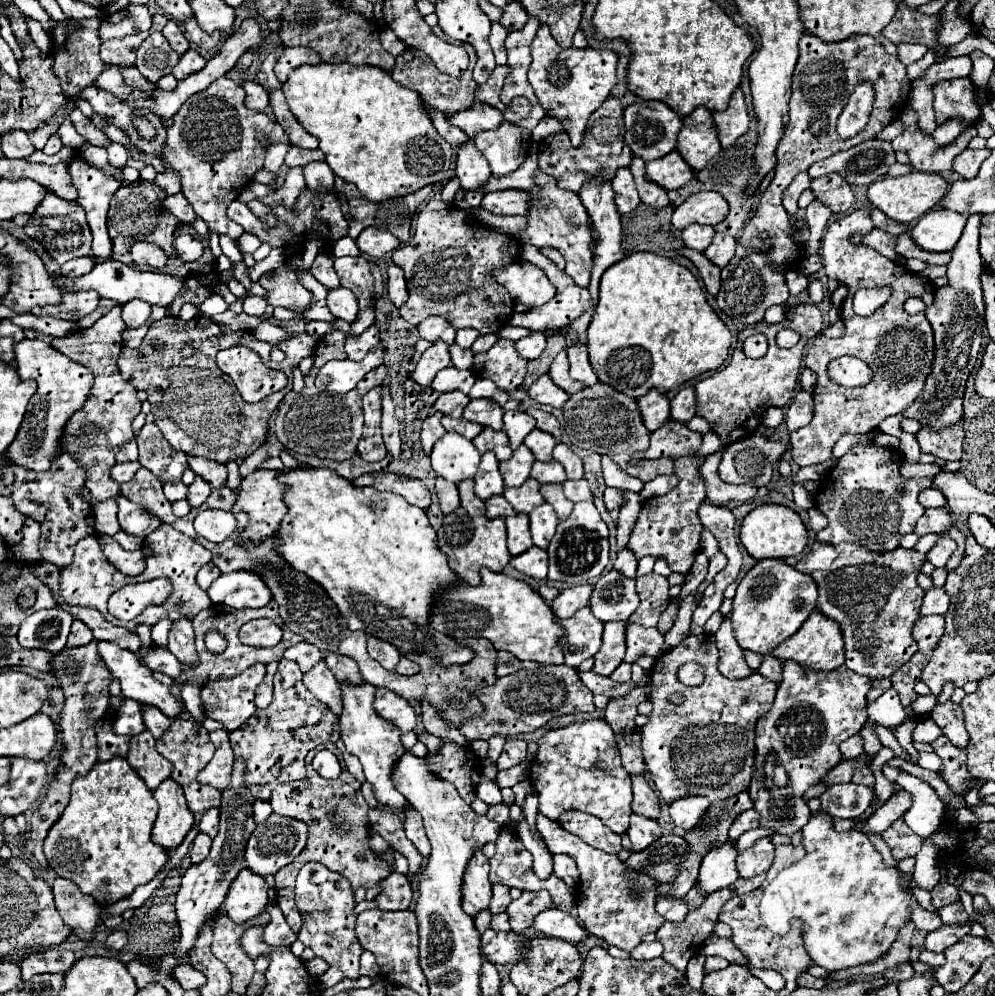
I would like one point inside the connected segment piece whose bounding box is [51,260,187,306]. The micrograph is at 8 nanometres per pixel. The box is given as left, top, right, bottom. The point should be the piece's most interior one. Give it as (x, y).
(115, 280)

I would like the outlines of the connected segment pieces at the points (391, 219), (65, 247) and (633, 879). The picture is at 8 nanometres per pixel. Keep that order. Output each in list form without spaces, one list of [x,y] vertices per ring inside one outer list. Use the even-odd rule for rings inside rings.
[[[345,184],[341,192],[337,192],[337,198],[341,202],[341,212],[349,224],[349,236],[355,240],[361,230],[369,228],[369,226],[375,226],[375,228],[381,228],[381,230],[387,230],[391,232],[393,236],[397,236],[403,244],[409,240],[409,230],[411,230],[411,222],[413,222],[413,216],[419,212],[423,200],[429,196],[429,188],[423,188],[415,194],[409,194],[409,196],[399,196],[399,198],[389,198],[389,200],[383,200],[383,202],[369,202],[361,196],[361,192],[357,190],[357,186],[353,184]]]
[[[51,194],[33,212],[31,222],[25,226],[25,232],[27,232],[27,236],[39,240],[43,244],[43,248],[59,264],[65,264],[71,258],[91,256],[91,228],[89,228],[87,220],[85,220],[83,206],[79,206],[77,202],[69,202],[69,200],[63,200],[63,198],[57,198],[55,194]]]
[[[537,814],[537,830],[541,832],[551,854],[567,854],[577,862],[579,882],[575,908],[577,918],[591,934],[611,946],[631,952],[645,934],[659,930],[665,918],[661,918],[655,910],[657,880],[645,872],[627,868],[627,864],[621,862],[617,854],[607,854],[585,844],[579,836],[567,832],[559,822],[551,822],[543,814]]]

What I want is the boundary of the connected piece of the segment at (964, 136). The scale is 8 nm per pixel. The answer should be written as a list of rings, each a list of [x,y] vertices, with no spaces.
[[[905,108],[901,120],[905,122],[905,130],[901,136],[893,138],[891,144],[895,152],[905,152],[909,156],[913,168],[925,172],[951,170],[955,156],[959,156],[967,148],[967,142],[977,136],[975,126],[967,126],[953,144],[939,148],[931,136],[925,136],[917,130],[917,114],[913,108]]]

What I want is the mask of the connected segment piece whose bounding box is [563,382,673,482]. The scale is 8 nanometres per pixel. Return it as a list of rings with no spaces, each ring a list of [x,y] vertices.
[[[597,382],[593,388],[583,388],[581,392],[573,394],[569,402],[563,406],[563,416],[565,416],[565,434],[569,436],[569,442],[573,446],[611,456],[611,460],[623,472],[637,476],[643,482],[649,482],[659,474],[673,474],[673,458],[649,460],[643,462],[643,466],[627,464],[629,454],[633,450],[645,450],[649,446],[649,430],[643,424],[637,400],[625,396],[623,392],[617,392],[611,386]]]

